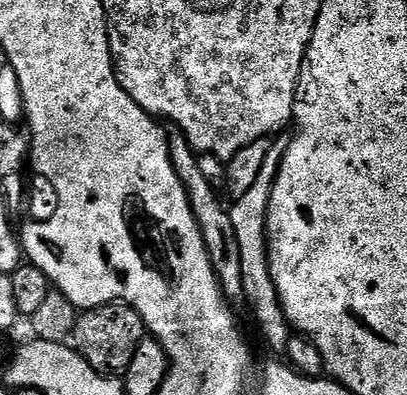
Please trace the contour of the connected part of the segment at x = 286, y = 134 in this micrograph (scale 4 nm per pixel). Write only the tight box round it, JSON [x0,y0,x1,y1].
[229,130,293,356]

